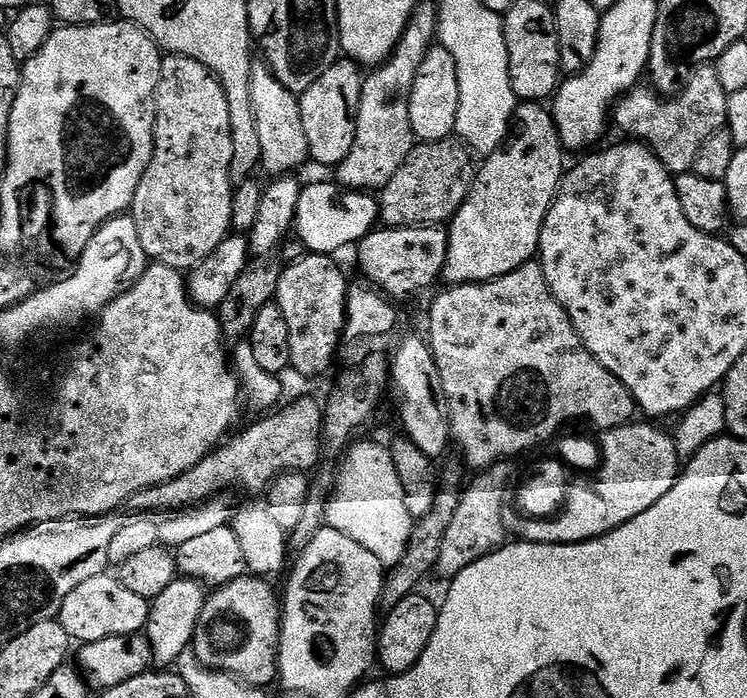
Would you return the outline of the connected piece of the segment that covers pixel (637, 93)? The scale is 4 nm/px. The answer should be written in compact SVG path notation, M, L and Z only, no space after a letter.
M712 66L695 69L682 90L671 98L665 98L651 87L642 87L636 86L620 97L614 108L617 126L629 132L632 135L629 137L647 144L669 172L689 171L698 154L698 146L702 146L710 134L727 125L730 93L722 90L722 82L718 82L718 74Z

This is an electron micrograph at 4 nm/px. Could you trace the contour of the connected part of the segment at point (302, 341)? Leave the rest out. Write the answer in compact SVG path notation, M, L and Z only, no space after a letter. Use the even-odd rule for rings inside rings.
M305 254L302 258L291 261L281 271L275 303L286 317L286 327L290 330L290 368L300 376L320 376L332 364L340 334L346 330L346 313L348 311L348 289L350 280L335 264L332 256Z

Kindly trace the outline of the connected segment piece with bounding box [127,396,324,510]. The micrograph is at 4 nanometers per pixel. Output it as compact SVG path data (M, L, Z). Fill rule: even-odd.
M304 396L301 400L286 405L281 412L275 412L268 414L273 416L250 425L245 432L238 433L236 437L233 435L227 442L221 443L206 458L202 458L198 466L186 470L178 478L135 492L128 500L127 507L132 510L174 510L178 504L196 506L199 505L196 504L199 500L214 495L227 484L237 484L238 487L252 492L248 494L260 494L284 471L309 470L312 467L315 469L321 463L320 456L322 457L324 414L321 401Z

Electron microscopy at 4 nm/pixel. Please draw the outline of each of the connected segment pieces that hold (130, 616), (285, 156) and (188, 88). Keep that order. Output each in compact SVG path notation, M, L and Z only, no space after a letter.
M97 574L86 578L77 586L66 602L62 602L60 625L66 630L69 641L89 644L102 638L114 638L122 634L143 633L150 623L150 601L134 594L134 590L120 581L119 575Z
M264 62L257 63L250 78L250 98L254 102L254 118L258 126L258 142L262 146L260 164L268 174L288 174L309 159L306 130L302 130L302 114L297 93L278 80Z
M168 54L161 59L154 97L154 146L146 174L134 190L130 214L146 254L171 268L191 270L233 231L232 127L220 79L201 60Z

